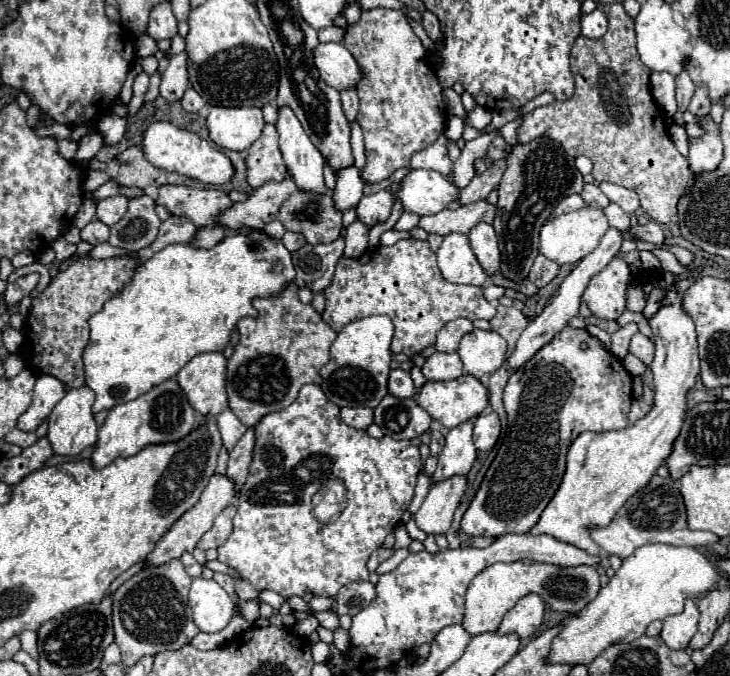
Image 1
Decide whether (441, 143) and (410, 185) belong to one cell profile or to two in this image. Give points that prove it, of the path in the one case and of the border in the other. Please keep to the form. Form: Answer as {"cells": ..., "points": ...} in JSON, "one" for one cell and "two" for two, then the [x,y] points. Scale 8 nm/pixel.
{"cells":"two","points":[[410,169],[428,169],[431,171],[437,171],[437,173],[440,173],[443,177],[450,178]]}

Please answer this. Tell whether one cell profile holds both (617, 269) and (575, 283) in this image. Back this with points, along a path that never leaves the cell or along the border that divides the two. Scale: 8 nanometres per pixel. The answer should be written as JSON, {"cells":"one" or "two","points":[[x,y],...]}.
{"cells":"two","points":[[582,302],[582,296],[584,296],[585,289],[588,289],[592,278],[597,276],[597,273],[600,273],[617,256]]}

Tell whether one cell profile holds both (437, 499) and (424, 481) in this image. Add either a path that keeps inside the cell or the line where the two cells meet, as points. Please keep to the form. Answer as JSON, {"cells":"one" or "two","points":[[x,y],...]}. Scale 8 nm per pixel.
{"cells":"two","points":[[413,518],[414,514],[421,508],[423,501],[427,498],[427,495],[430,491],[430,486],[432,485]]}

